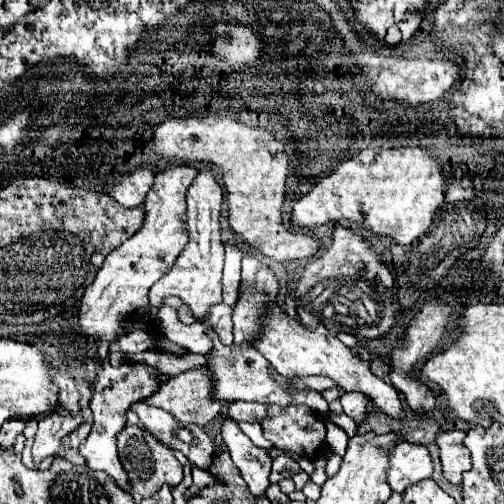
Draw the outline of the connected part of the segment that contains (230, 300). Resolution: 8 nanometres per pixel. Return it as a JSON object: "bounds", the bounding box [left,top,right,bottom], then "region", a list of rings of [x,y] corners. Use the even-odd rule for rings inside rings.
{"bounds":[223,246,241,306],"region":[[[225,246],[225,268],[223,268],[223,302],[235,306],[239,298],[239,280],[241,280],[241,252],[237,246]]]}

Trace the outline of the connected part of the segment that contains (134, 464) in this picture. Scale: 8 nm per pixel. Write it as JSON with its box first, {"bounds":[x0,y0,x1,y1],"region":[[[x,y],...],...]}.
{"bounds":[117,426,183,498],"region":[[[125,426],[117,436],[117,446],[119,446],[119,458],[127,472],[131,490],[141,498],[153,496],[163,484],[169,484],[171,488],[175,488],[183,480],[183,468],[173,456],[173,452],[167,446],[163,446],[159,440],[155,440],[147,430],[137,426]]]}

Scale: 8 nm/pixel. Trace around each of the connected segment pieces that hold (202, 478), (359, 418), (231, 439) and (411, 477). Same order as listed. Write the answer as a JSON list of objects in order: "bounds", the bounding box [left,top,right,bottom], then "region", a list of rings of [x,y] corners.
[{"bounds":[185,467,219,499],"region":[[[197,467],[192,468],[192,480],[192,485],[185,492],[186,499],[190,499],[194,496],[194,493],[201,491],[205,486],[213,484],[213,482],[219,482],[217,476],[213,476],[208,471],[201,470]]]},{"bounds":[341,392,369,424],"region":[[[345,392],[341,396],[343,412],[355,420],[355,424],[361,424],[369,414],[369,400],[361,392]]]},{"bounds":[221,418,271,496],"region":[[[231,418],[223,422],[221,436],[231,454],[233,464],[239,468],[251,494],[263,496],[269,486],[271,472],[271,456],[267,454],[267,450],[255,446]]]},{"bounds":[387,440,433,494],"region":[[[397,440],[395,450],[389,454],[389,470],[387,484],[393,492],[403,494],[411,484],[431,478],[433,464],[429,450],[421,444],[411,444],[405,440]]]}]

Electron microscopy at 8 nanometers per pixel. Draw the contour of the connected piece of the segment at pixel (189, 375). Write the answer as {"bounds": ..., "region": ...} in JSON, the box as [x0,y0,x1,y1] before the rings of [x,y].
{"bounds":[145,368,223,426],"region":[[[207,368],[187,370],[179,376],[173,376],[155,392],[155,396],[145,400],[151,406],[163,408],[181,424],[199,424],[205,426],[215,420],[223,404],[211,400],[207,392]]]}

